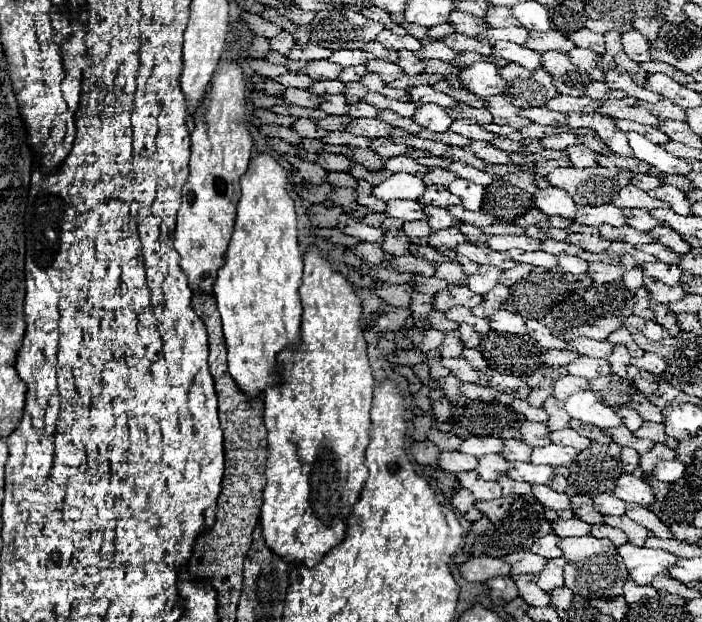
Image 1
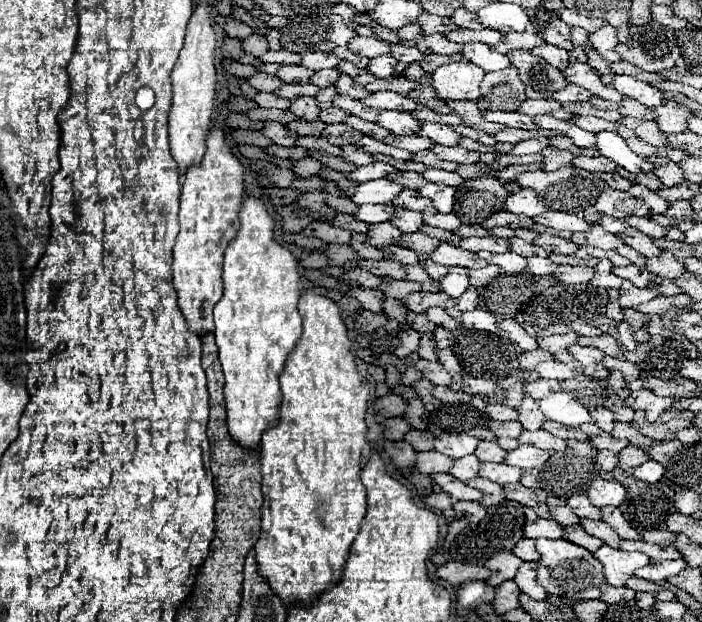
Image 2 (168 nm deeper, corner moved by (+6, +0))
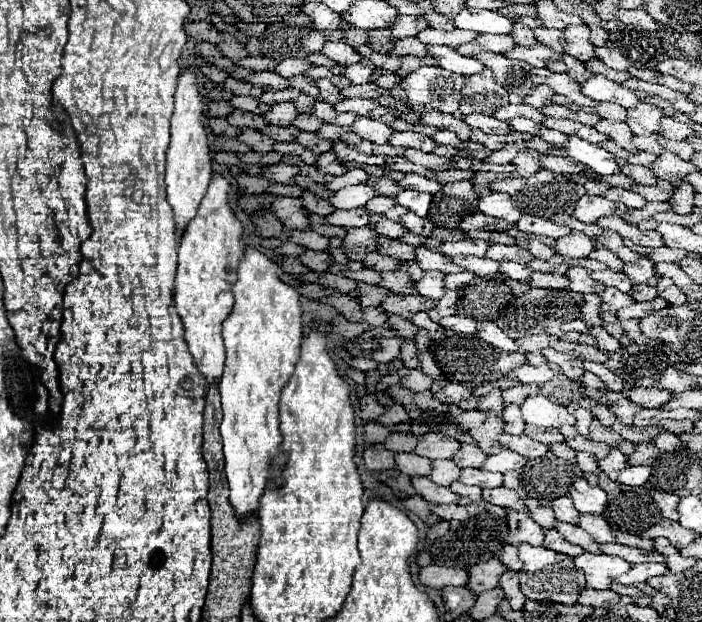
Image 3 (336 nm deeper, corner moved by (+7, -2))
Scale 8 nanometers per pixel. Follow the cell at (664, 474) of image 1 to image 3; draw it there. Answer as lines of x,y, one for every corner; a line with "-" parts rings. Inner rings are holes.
628,466
618,476
618,482
630,484
630,486
642,486
642,484
648,482
648,478
650,478
650,468
648,466

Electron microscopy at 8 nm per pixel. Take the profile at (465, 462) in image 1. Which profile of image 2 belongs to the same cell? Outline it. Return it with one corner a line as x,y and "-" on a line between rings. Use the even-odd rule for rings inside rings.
435,450
429,452
417,452
417,460
415,460
415,468
423,474
435,474
435,472
449,472
453,464
453,458
439,454

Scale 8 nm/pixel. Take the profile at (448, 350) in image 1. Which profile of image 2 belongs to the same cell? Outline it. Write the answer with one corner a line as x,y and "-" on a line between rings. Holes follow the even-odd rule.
423,334
423,336
421,336
417,354
419,354
419,358
423,358
423,360
437,362
437,356
435,356
435,338
433,338
431,334

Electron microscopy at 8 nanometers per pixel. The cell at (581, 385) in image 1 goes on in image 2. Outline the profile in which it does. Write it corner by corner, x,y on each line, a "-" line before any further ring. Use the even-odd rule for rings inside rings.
535,380
535,382
527,382
523,386
525,396
531,396
535,400
545,398
545,396
549,396
555,390
559,390
559,382
557,380

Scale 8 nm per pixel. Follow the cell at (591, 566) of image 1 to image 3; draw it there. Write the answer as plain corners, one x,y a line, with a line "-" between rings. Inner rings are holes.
518,544
520,558
524,562
524,568
520,572
520,586
526,598
530,600
542,600
542,602
558,602
558,604
576,604
578,596
586,590
586,574
576,568
574,558
554,552
544,546
530,546
530,544

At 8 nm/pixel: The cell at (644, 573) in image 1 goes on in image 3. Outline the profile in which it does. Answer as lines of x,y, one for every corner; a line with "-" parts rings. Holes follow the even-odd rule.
584,552
574,558
576,566
584,570
588,586
596,590
608,590
610,584
624,572
632,568
630,562
618,556
608,556
608,554
590,554

